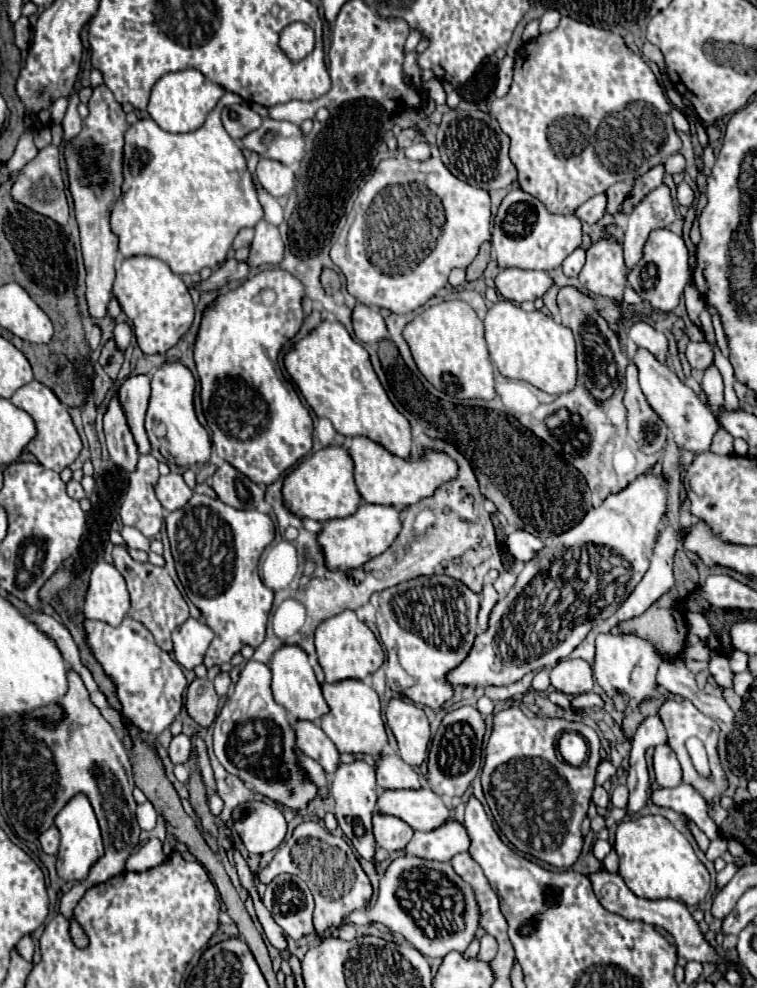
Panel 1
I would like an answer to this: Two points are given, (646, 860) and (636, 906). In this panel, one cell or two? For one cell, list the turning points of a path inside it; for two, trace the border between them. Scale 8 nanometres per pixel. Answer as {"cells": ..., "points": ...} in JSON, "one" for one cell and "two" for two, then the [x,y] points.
{"cells":"two","points":[[619,874],[630,888],[630,891],[638,897],[651,900],[671,899],[681,901],[687,905],[687,908],[692,909]]}

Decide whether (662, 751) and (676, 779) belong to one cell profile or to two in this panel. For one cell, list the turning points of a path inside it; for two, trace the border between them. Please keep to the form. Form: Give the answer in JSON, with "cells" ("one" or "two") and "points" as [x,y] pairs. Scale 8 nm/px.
{"cells":"one","points":[[666,765]]}

